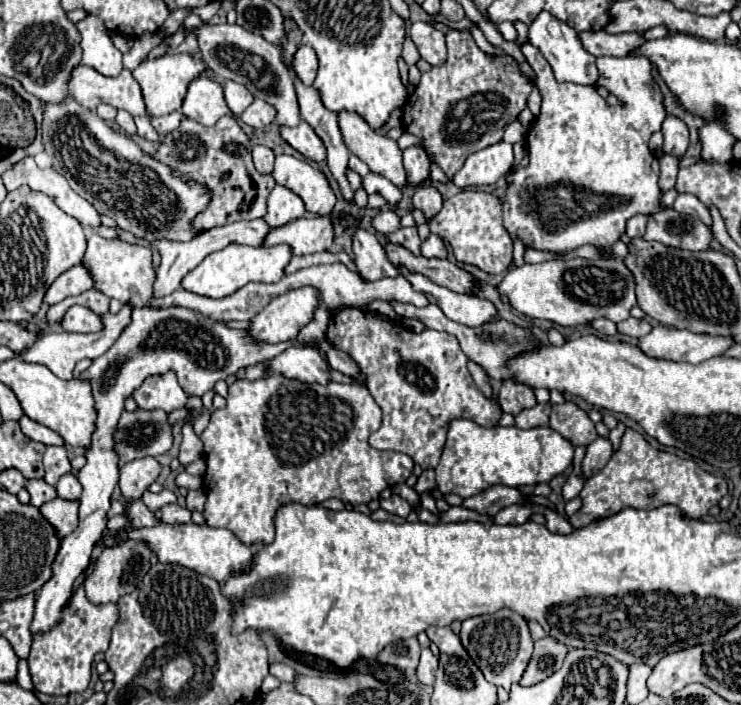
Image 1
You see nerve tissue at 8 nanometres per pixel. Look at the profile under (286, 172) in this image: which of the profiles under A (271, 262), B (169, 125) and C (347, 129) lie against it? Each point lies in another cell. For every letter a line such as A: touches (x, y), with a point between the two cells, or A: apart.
A: apart
B: apart
C: apart

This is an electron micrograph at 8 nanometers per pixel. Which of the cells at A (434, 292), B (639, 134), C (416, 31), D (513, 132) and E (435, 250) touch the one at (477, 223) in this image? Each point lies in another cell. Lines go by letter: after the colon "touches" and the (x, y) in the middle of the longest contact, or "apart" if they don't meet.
A: apart
B: touches (502, 222)
C: apart
D: apart
E: touches (441, 238)

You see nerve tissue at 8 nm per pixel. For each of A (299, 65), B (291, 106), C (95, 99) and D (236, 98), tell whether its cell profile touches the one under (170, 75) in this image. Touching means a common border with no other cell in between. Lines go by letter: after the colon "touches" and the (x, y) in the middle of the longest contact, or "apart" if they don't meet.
A: apart
B: touches (204, 61)
C: touches (141, 92)
D: apart

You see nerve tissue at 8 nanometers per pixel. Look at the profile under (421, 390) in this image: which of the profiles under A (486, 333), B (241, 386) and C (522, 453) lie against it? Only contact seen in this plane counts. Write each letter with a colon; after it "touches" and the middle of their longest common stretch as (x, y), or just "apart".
A: touches (453, 337)
B: touches (380, 427)
C: touches (447, 432)

